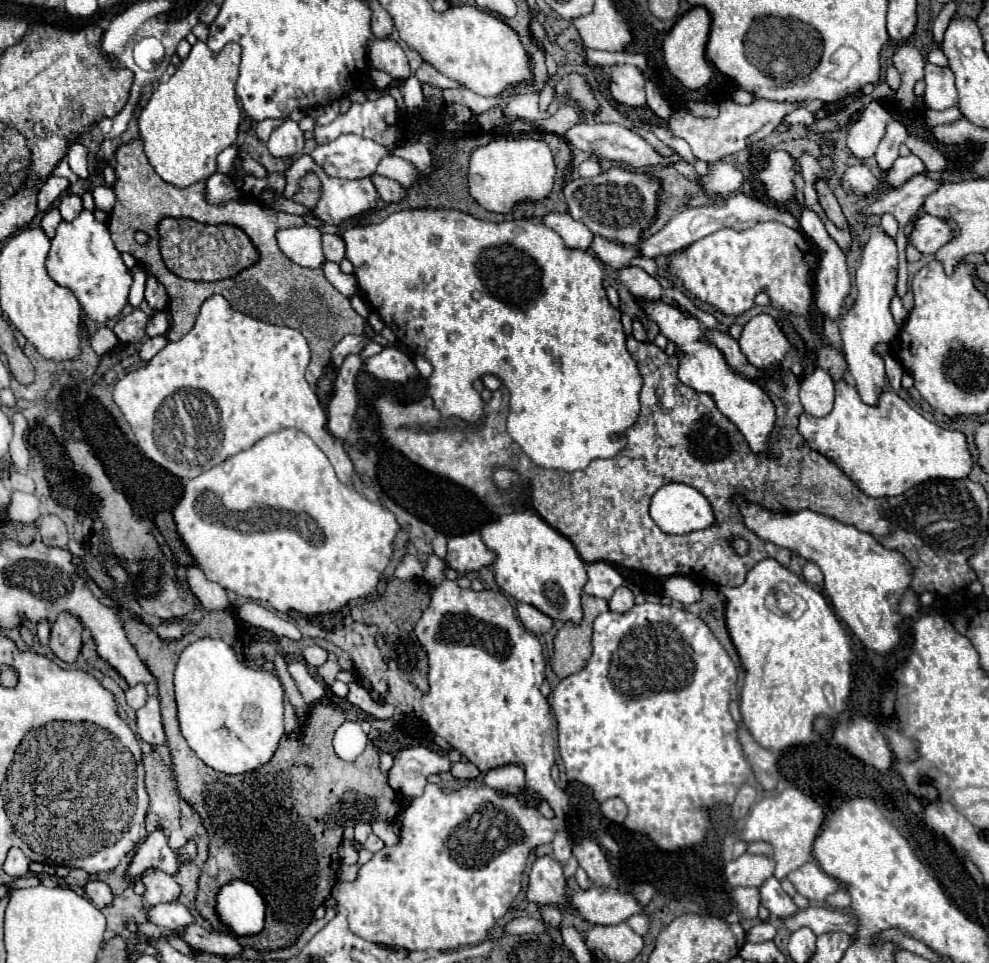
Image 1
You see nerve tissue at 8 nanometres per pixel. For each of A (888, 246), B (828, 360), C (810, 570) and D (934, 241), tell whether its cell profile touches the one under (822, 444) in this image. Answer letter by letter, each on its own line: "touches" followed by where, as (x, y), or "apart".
A: touches (860, 396)
B: touches (841, 379)
C: apart
D: apart

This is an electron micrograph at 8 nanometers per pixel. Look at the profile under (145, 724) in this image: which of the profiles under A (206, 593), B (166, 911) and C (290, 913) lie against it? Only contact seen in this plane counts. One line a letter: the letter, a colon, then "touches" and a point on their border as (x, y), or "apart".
A: apart
B: apart
C: touches (161, 719)

